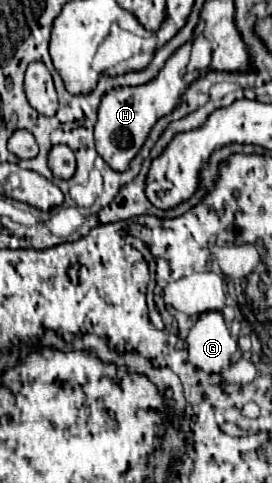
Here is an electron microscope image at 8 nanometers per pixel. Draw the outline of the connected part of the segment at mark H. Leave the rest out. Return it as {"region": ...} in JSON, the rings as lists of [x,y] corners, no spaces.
{"region":[[[185,43],[167,59],[165,67],[153,81],[141,87],[113,89],[101,99],[99,119],[95,125],[95,143],[97,143],[97,153],[113,171],[127,171],[131,159],[141,151],[143,143],[147,141],[159,117],[165,117],[175,107],[179,107],[183,93],[193,81],[191,73],[187,73],[189,57],[191,57],[191,43]]]}

